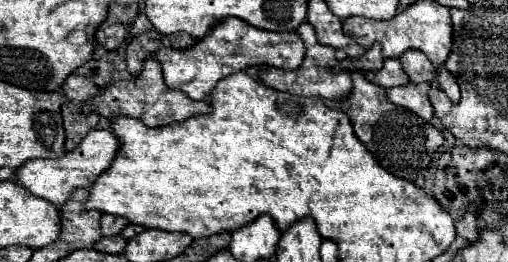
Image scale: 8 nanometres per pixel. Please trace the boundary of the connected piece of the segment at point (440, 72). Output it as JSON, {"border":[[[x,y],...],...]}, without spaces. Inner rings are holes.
{"border":[[[406,50],[400,56],[402,68],[408,74],[408,78],[412,82],[428,82],[428,80],[436,80],[440,84],[440,88],[446,92],[446,96],[456,104],[460,100],[460,88],[458,82],[454,78],[452,72],[448,72],[444,66],[434,66],[424,52],[418,50]]]}

